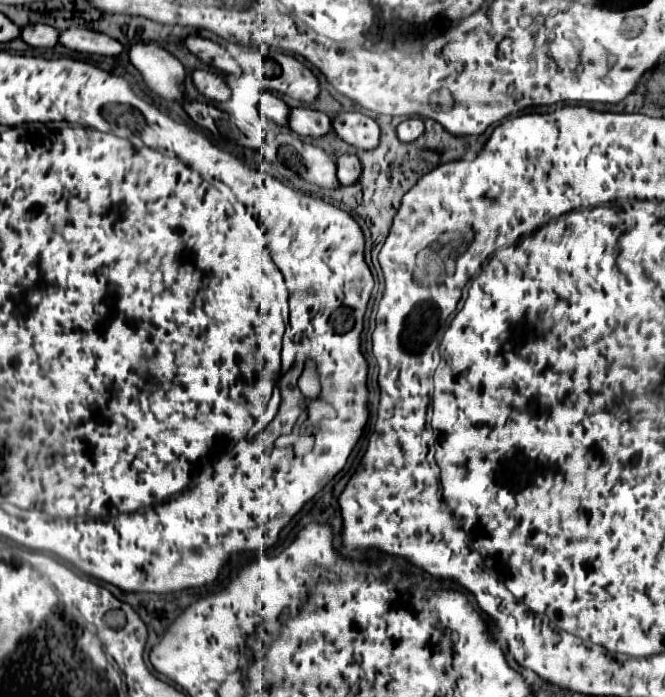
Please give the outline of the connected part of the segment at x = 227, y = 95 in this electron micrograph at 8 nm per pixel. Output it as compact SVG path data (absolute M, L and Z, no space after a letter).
M197 69L193 73L193 83L197 87L197 91L211 99L211 101L217 101L217 103L227 103L231 101L231 89L227 87L227 83L223 81L221 75L217 73L211 73L211 71L203 71L203 69Z

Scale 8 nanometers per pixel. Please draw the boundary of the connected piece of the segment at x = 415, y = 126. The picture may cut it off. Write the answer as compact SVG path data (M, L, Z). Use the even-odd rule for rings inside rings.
M411 117L411 119L405 119L403 123L399 123L397 127L397 137L399 141L405 141L405 143L411 143L415 141L421 133L423 133L423 121L417 119L417 117Z

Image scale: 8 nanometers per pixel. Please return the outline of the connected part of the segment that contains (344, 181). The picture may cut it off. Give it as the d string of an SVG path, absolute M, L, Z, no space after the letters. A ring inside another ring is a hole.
M341 153L337 157L337 177L341 181L341 185L355 185L361 177L361 163L357 159L357 155L349 155L349 153Z

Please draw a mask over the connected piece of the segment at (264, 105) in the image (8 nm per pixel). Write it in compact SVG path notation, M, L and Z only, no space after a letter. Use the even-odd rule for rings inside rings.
M269 91L261 93L261 113L277 125L289 125L289 107Z

